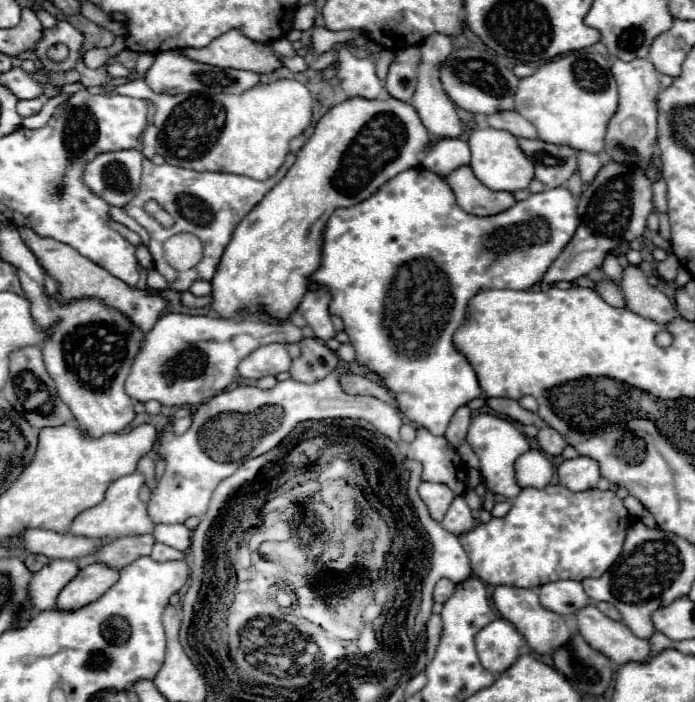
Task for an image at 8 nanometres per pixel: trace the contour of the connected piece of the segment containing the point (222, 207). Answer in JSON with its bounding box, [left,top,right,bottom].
[126,153,296,291]

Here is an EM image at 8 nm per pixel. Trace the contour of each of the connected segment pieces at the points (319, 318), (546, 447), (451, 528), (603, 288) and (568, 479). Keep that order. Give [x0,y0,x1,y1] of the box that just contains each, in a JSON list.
[[298,287,336,341],[538,427,566,455],[442,497,474,535],[596,279,626,307],[558,457,600,491]]

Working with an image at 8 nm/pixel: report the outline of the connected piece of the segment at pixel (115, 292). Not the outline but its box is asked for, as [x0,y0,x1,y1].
[22,227,166,333]

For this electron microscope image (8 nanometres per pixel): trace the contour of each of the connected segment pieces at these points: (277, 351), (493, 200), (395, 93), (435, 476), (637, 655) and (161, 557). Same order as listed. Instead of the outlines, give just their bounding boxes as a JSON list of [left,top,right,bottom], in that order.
[[238,343,292,379],[446,165,516,217],[386,45,420,103],[406,427,464,495],[576,605,650,665],[150,543,184,561]]

